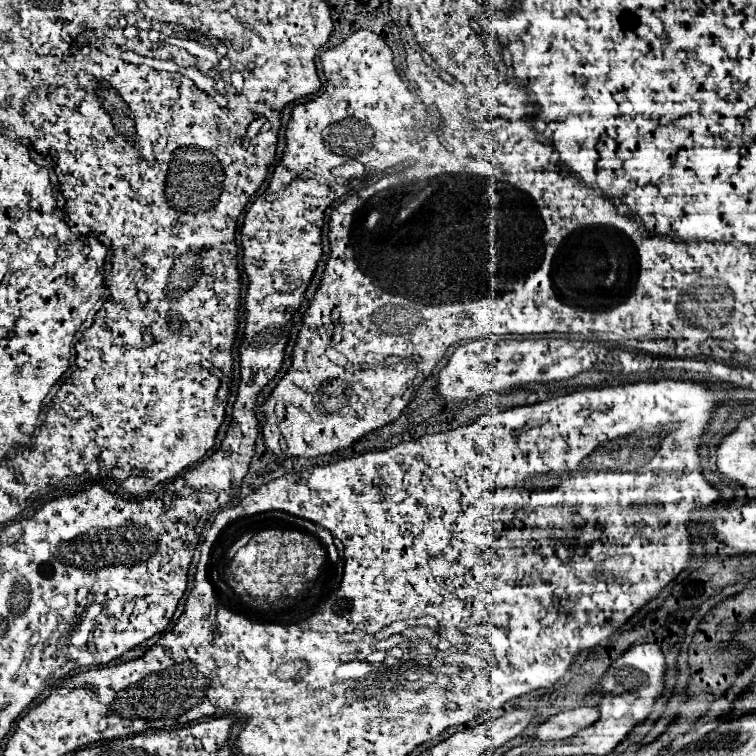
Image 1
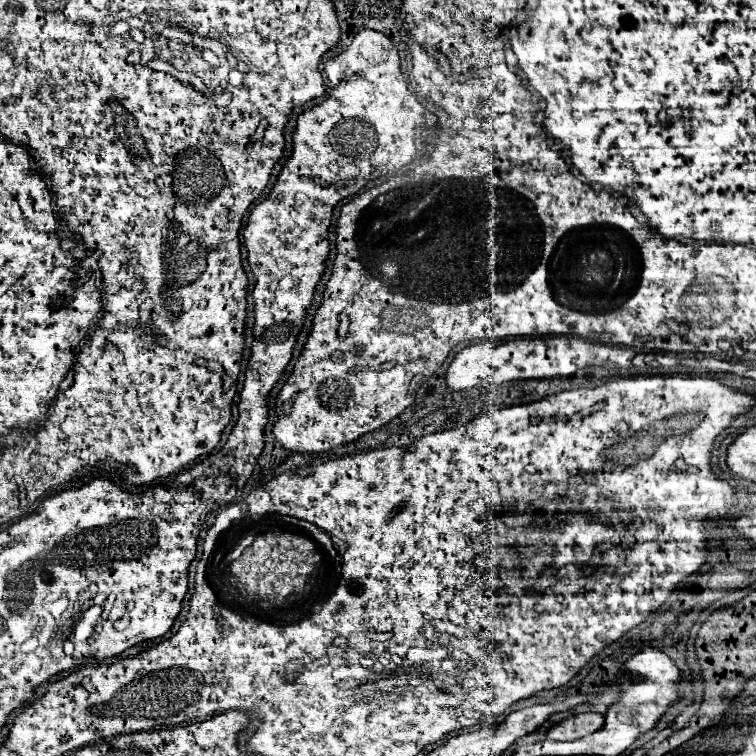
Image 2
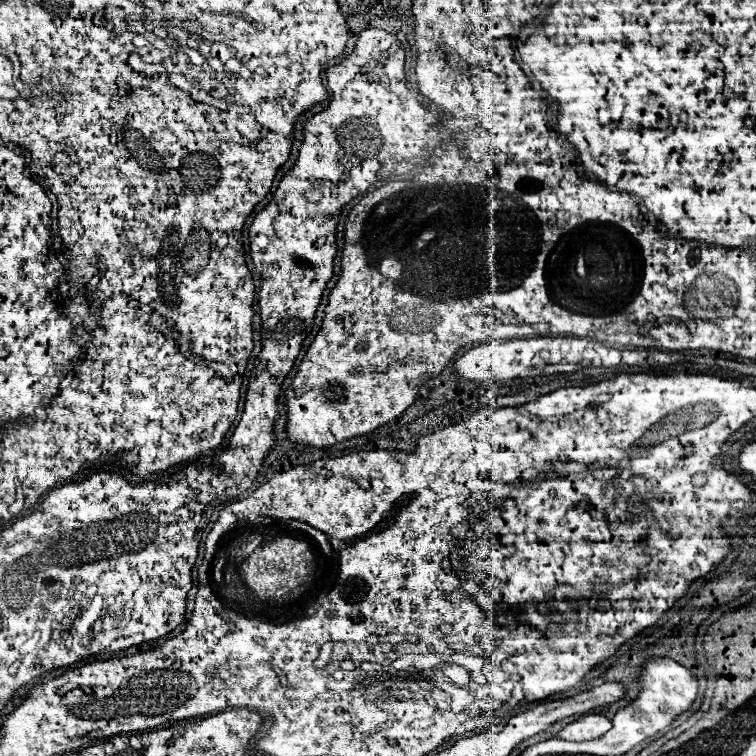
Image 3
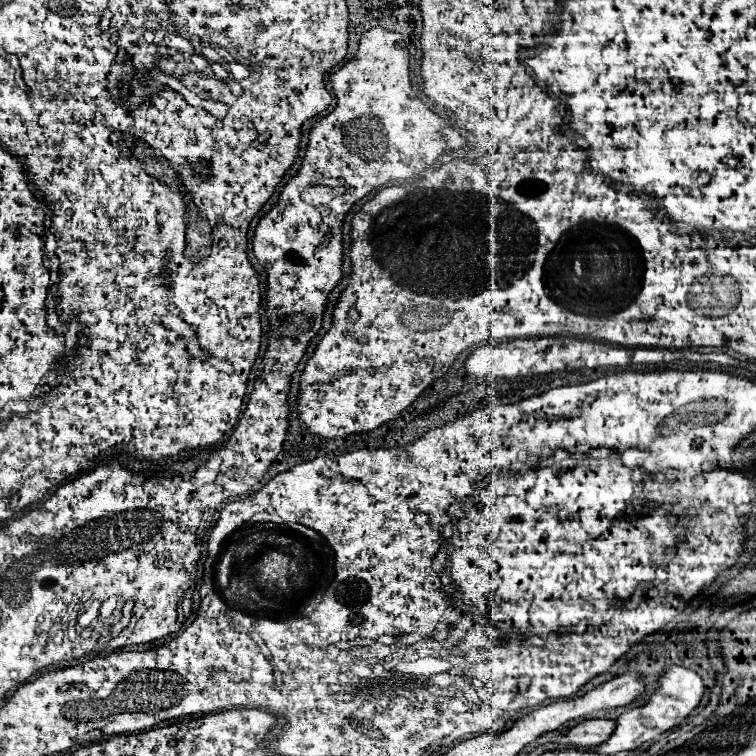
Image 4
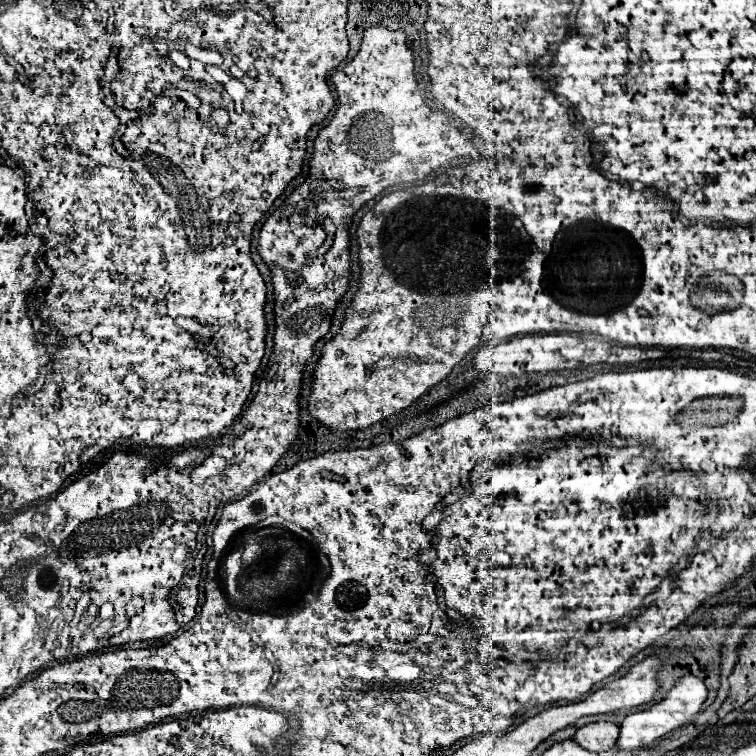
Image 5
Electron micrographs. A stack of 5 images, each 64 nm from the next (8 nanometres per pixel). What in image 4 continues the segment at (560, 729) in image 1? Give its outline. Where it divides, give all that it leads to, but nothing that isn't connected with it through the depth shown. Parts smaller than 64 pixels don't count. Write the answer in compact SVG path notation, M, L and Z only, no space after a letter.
M584 720L566 734L566 742L580 746L584 750L592 750L608 740L616 728L614 720Z

